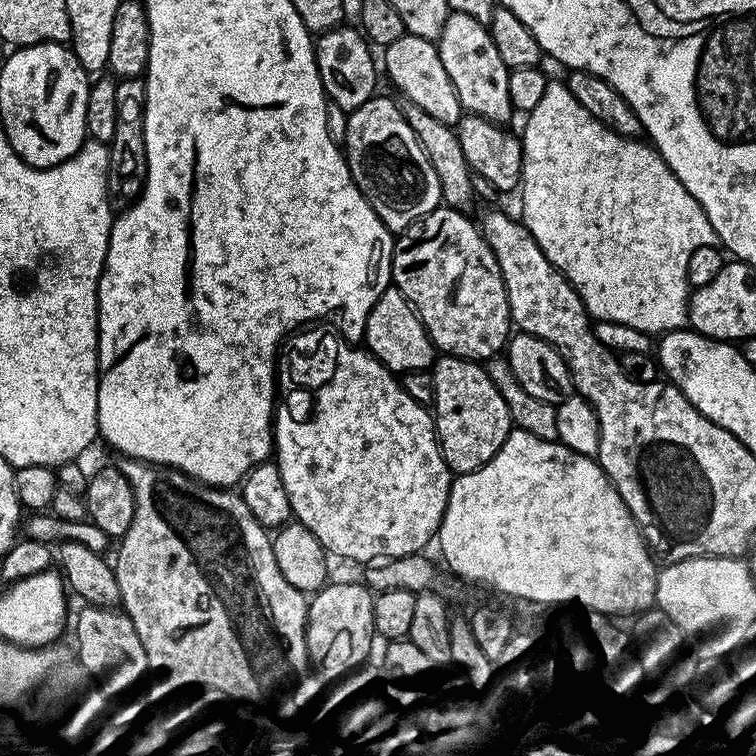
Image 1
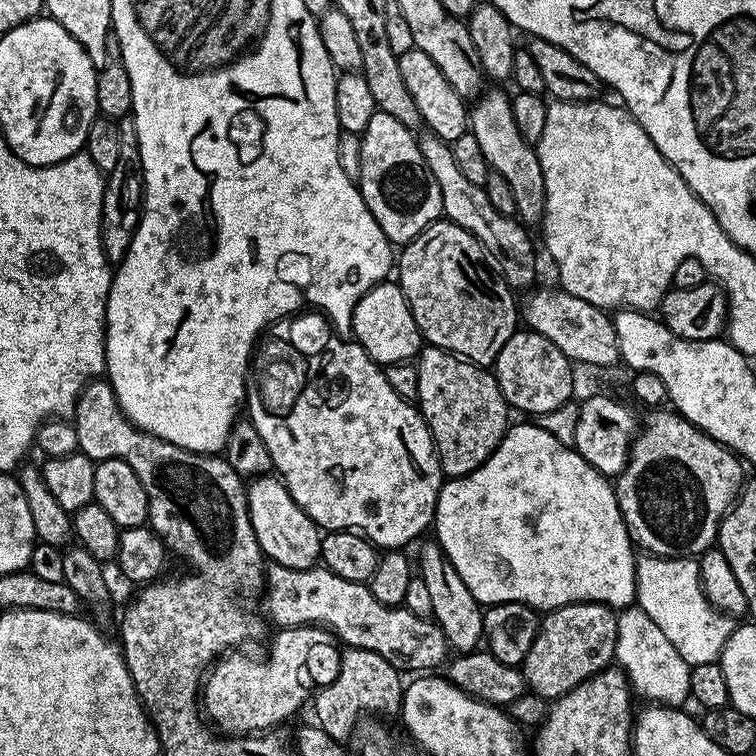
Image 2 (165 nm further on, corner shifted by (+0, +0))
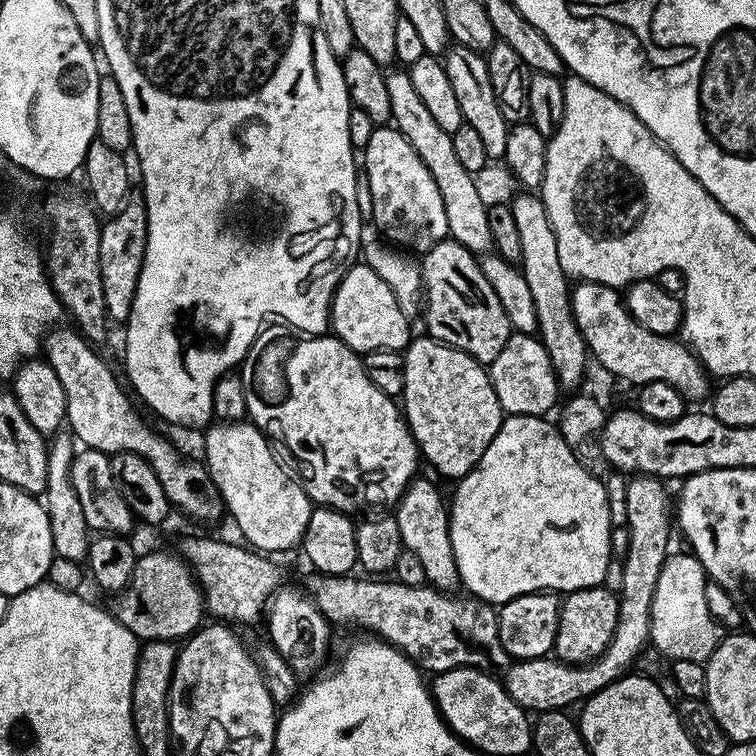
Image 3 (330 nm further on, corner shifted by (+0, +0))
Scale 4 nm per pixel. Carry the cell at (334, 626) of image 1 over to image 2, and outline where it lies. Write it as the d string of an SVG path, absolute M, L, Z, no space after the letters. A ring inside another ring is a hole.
M305 626L281 628L276 635L280 636L273 638L265 656L259 656L256 652L244 652L248 650L233 650L219 657L207 669L206 679L202 684L202 712L221 733L230 736L267 733L275 729L272 728L275 724L290 719L303 706L304 699L309 695L308 700L313 695L312 676L320 686L330 684L338 678L342 648L331 631L320 626Z

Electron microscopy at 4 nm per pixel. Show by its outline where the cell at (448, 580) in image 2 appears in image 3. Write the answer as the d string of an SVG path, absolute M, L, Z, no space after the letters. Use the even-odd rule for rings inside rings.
M413 479L404 492L399 504L395 505L394 515L398 522L398 530L402 533L402 542L406 551L414 554L422 562L422 570L426 570L426 578L431 587L439 592L456 594L462 585L458 574L458 562L454 558L454 546L448 533L448 509L446 496L432 480Z

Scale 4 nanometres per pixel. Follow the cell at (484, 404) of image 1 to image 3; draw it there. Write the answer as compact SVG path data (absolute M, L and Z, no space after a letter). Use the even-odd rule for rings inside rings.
M427 334L417 335L408 341L404 349L404 395L402 397L402 415L408 422L416 447L423 459L436 472L449 476L452 482L459 481L486 454L486 446L494 442L494 434L502 426L506 413L494 394L494 386L488 377L487 367L479 364L470 354L452 348L440 340L434 340Z

